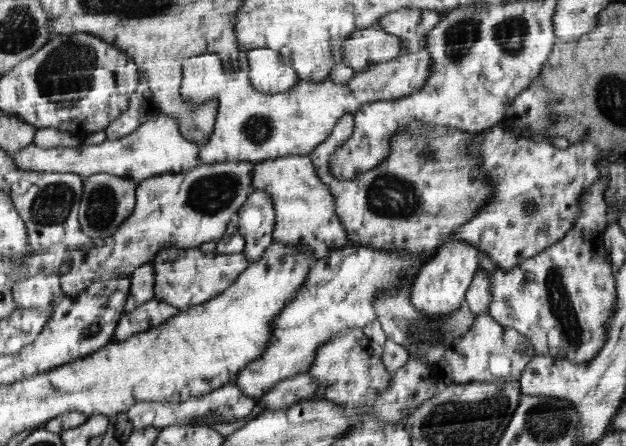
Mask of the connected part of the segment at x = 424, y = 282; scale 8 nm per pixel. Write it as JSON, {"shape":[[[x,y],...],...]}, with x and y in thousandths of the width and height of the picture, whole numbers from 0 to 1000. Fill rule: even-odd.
{"shape":[[[724,536],[711,549],[703,552],[687,583],[676,592],[663,619],[663,628],[657,639],[660,684],[665,684],[666,693],[684,711],[728,697],[741,679],[743,657],[748,652],[764,599],[767,599],[767,561],[762,558],[762,552],[751,549],[749,540]]]}

